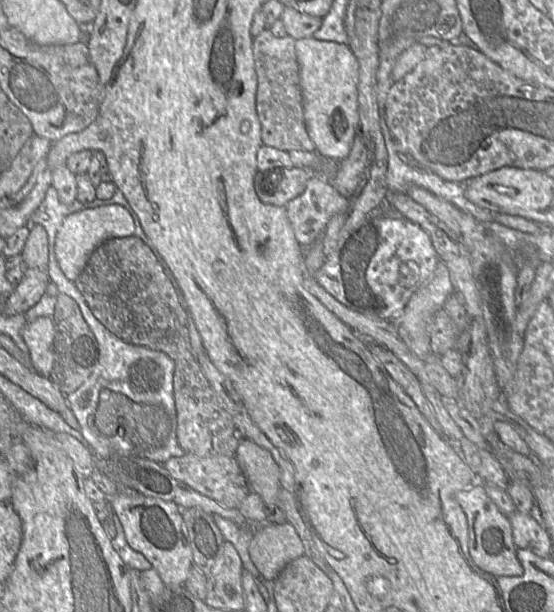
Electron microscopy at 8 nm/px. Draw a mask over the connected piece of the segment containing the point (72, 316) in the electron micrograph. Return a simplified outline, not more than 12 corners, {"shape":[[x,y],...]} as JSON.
{"shape":[[59,293],[49,378],[65,395],[97,364],[78,304]]}

